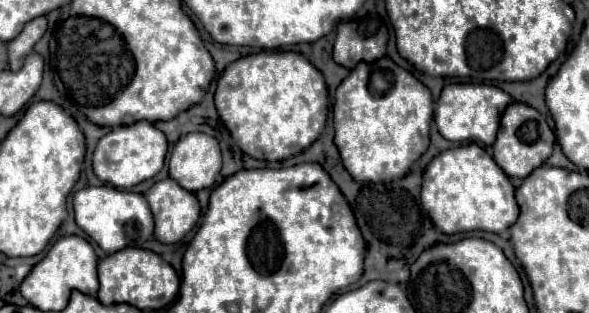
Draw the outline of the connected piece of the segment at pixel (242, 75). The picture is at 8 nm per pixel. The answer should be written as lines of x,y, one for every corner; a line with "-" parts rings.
258,52
226,66
216,88
216,110
238,148
258,160
282,162
306,150
324,130
328,120
328,90
324,76
298,52

